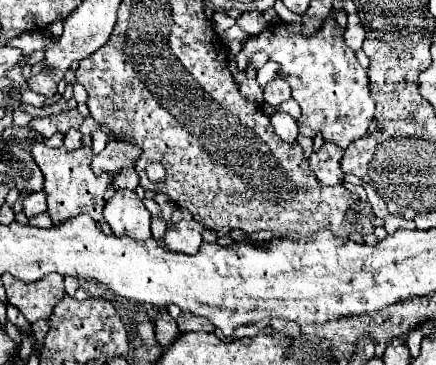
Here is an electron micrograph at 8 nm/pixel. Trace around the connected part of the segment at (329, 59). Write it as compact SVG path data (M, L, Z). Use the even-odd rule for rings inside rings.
M328 18L312 36L304 36L302 30L302 24L268 24L262 34L250 36L250 40L244 42L234 62L244 71L254 54L266 52L270 60L280 64L278 76L290 84L292 98L302 108L298 120L300 134L314 138L320 132L326 142L346 148L368 132L374 118L374 100L370 98L366 70L358 64L354 50L346 46L344 28L334 18Z

